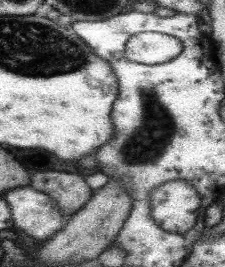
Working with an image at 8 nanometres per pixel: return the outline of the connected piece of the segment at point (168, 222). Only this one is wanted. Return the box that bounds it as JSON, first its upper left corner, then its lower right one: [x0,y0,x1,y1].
[148,181,201,234]

